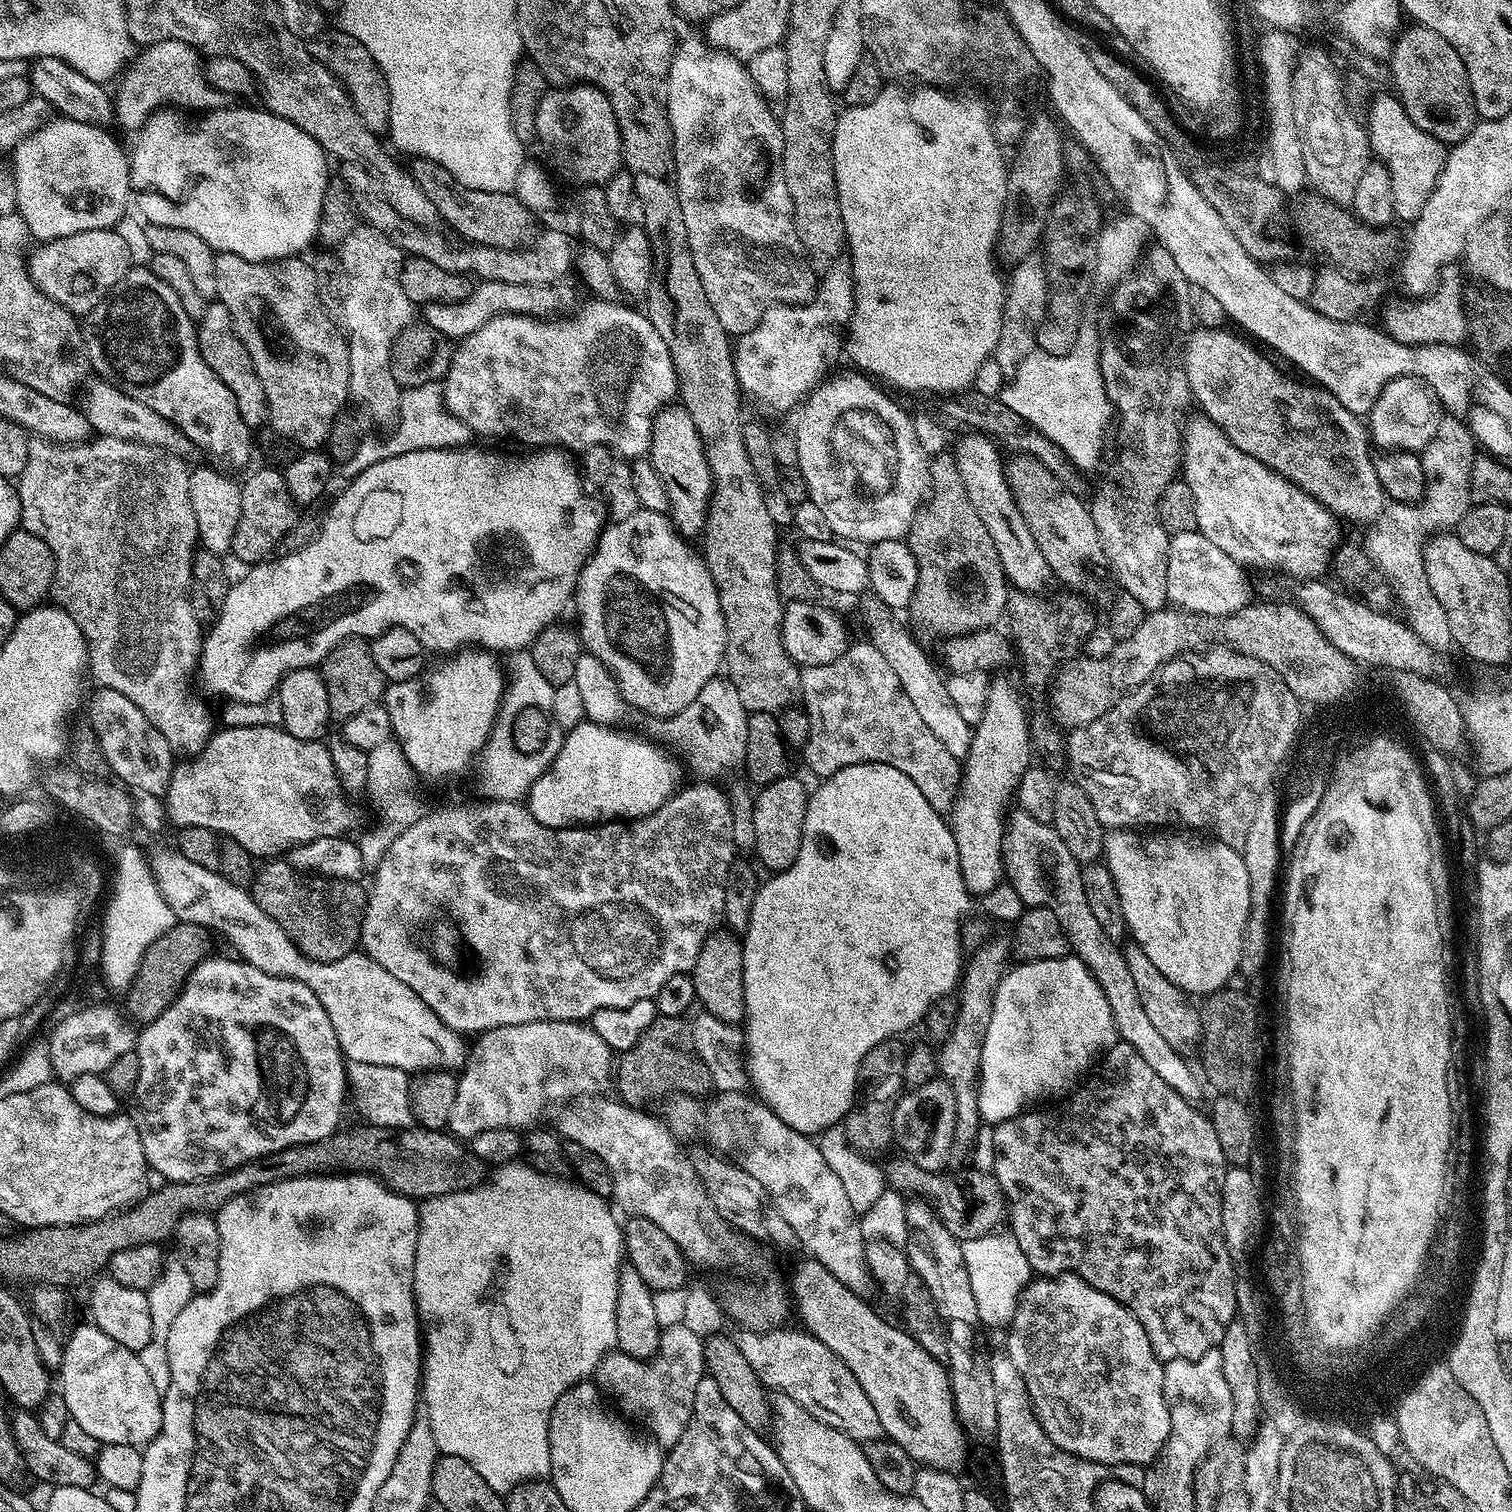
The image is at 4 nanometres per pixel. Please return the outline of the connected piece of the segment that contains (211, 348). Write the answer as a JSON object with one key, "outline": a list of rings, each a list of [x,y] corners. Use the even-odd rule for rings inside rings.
{"outline":[[[219,302],[205,303],[202,318],[196,324],[196,337],[198,338],[198,350],[206,366],[210,366],[210,370],[214,370],[218,378],[222,378],[226,390],[234,394],[238,402],[238,414],[242,414],[242,422],[246,422],[246,426],[253,430],[265,427],[268,419],[266,390],[262,390],[262,382],[254,370],[254,362],[250,362],[250,354],[246,354],[246,346],[242,346],[234,330],[230,310],[226,310],[226,306]]]}

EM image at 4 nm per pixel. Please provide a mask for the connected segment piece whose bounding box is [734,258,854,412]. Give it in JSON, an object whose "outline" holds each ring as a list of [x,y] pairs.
{"outline":[[[841,258],[823,273],[816,295],[807,304],[777,304],[766,309],[757,324],[735,341],[736,377],[741,389],[776,412],[803,405],[829,375],[828,367],[842,356],[853,306],[852,265]]]}

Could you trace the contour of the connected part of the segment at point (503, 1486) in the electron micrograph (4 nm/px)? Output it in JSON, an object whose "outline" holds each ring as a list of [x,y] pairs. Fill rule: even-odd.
{"outline":[[[527,1162],[501,1164],[478,1187],[445,1196],[431,1196],[418,1208],[420,1233],[414,1254],[412,1297],[416,1299],[416,1315],[426,1349],[426,1359],[422,1364],[422,1404],[428,1409],[437,1453],[470,1462],[470,1466],[482,1474],[482,1482],[501,1494],[511,1492],[526,1480],[538,1480],[551,1473],[548,1427],[554,1402],[558,1402],[570,1386],[591,1377],[600,1360],[616,1348],[616,1299],[622,1261],[626,1256],[622,1224],[612,1217],[613,1209],[605,1197],[594,1194],[589,1188],[574,1188],[564,1183],[568,1182],[546,1176]]]}

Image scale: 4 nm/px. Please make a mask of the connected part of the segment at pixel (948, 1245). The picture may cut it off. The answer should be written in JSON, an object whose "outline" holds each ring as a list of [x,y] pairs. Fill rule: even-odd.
{"outline":[[[920,1212],[917,1216],[915,1213],[915,1225],[909,1229],[904,1241],[904,1255],[909,1269],[928,1288],[933,1308],[941,1321],[960,1322],[962,1324],[959,1325],[962,1326],[968,1326],[964,1324],[975,1325],[977,1306],[974,1303],[974,1294],[970,1290],[969,1275],[965,1272],[961,1243],[945,1227],[941,1226],[931,1213],[925,1212]]]}

